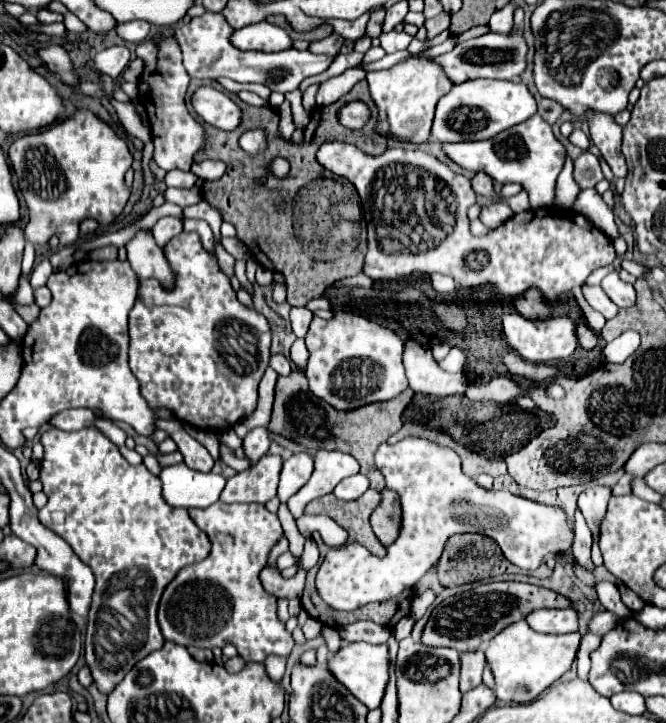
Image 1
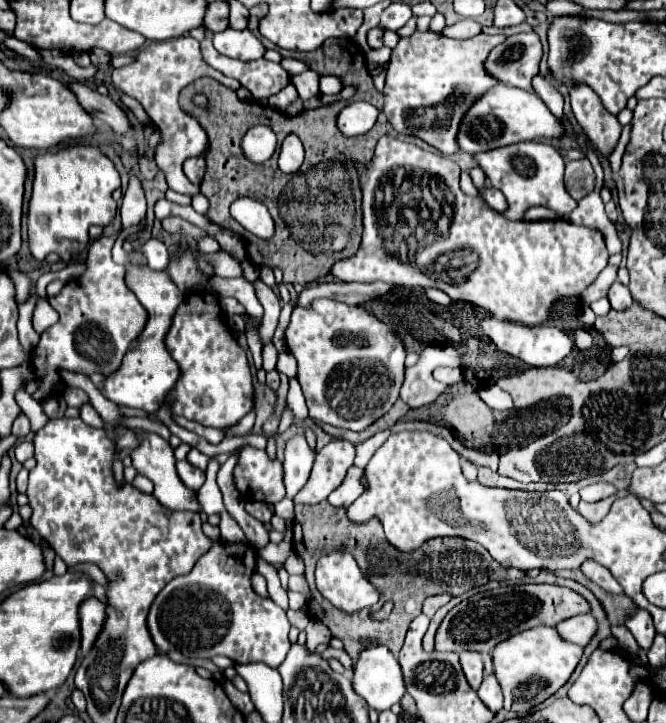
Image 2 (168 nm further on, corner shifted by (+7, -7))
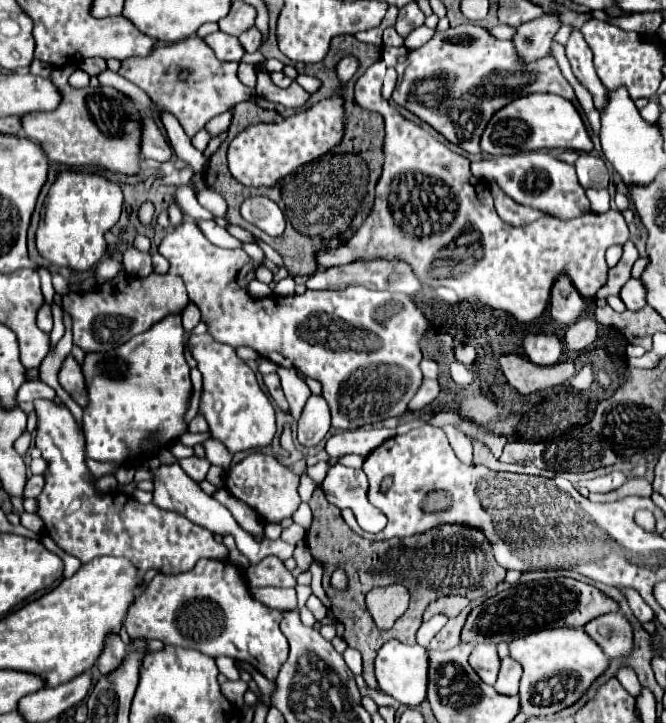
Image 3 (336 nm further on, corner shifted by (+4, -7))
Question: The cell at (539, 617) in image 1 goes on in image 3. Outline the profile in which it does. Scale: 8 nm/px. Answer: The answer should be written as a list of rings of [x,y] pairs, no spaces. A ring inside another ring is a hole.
[[[620,612],[604,614],[596,620],[590,620],[584,626],[584,632],[592,636],[592,640],[596,640],[596,644],[610,658],[628,656],[628,652],[632,650],[632,628]]]

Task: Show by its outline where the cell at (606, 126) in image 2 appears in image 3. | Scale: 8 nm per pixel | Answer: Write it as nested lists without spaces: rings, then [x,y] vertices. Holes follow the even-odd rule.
[[[574,30],[568,44],[566,44],[566,56],[572,64],[572,72],[578,78],[578,82],[592,94],[594,106],[598,112],[602,112],[608,106],[608,96],[610,92],[604,88],[604,84],[600,82],[596,70],[594,70],[594,62],[592,62],[592,52],[588,48],[588,44],[584,42],[580,30]]]

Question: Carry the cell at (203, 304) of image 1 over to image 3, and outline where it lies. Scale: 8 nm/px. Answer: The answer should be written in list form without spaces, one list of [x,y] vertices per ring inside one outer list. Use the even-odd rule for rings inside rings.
[[[190,336],[188,338],[188,348],[194,360],[198,362],[198,370],[202,372],[202,394],[200,394],[200,406],[198,414],[202,414],[210,426],[212,440],[220,440],[230,454],[240,452],[240,450],[250,450],[250,448],[262,448],[268,446],[276,434],[276,420],[274,420],[274,408],[268,400],[268,396],[260,390],[256,374],[252,368],[236,356],[236,350],[228,344],[222,344],[214,340],[212,336]]]

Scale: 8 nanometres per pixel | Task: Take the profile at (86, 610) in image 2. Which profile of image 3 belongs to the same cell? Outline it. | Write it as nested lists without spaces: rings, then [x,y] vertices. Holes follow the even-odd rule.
[[[108,632],[102,654],[98,656],[98,662],[96,662],[98,670],[104,674],[104,672],[110,672],[112,668],[120,666],[120,660],[124,658],[124,652],[126,652],[126,644],[122,642],[122,638],[116,632]]]

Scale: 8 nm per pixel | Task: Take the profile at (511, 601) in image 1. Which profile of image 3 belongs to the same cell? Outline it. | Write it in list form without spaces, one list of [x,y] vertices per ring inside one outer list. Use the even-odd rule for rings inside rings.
[[[558,576],[558,578],[518,584],[484,600],[484,606],[476,606],[468,614],[460,638],[462,642],[472,642],[472,644],[512,642],[520,636],[528,636],[544,628],[558,628],[558,626],[582,628],[588,620],[616,610],[618,604],[608,596],[604,596],[598,588],[588,586],[574,578]]]

